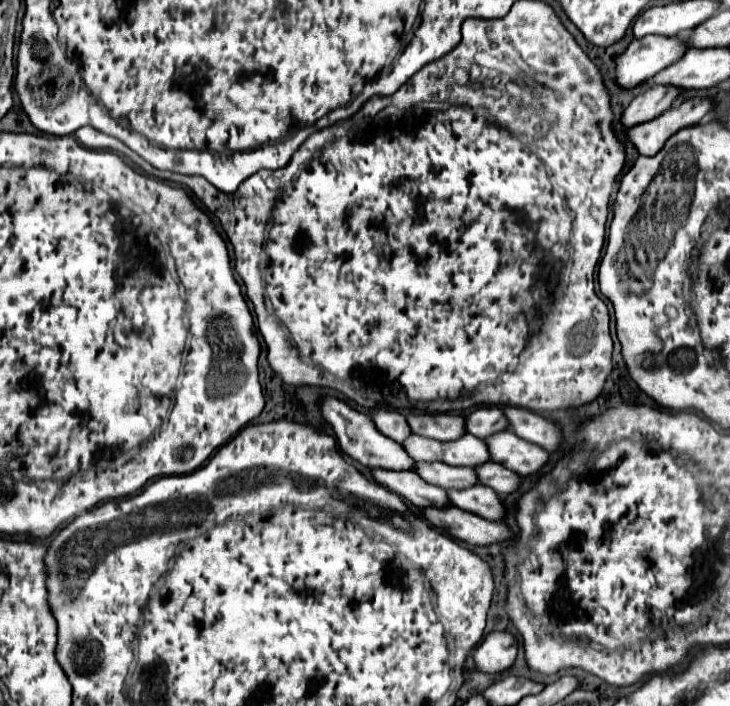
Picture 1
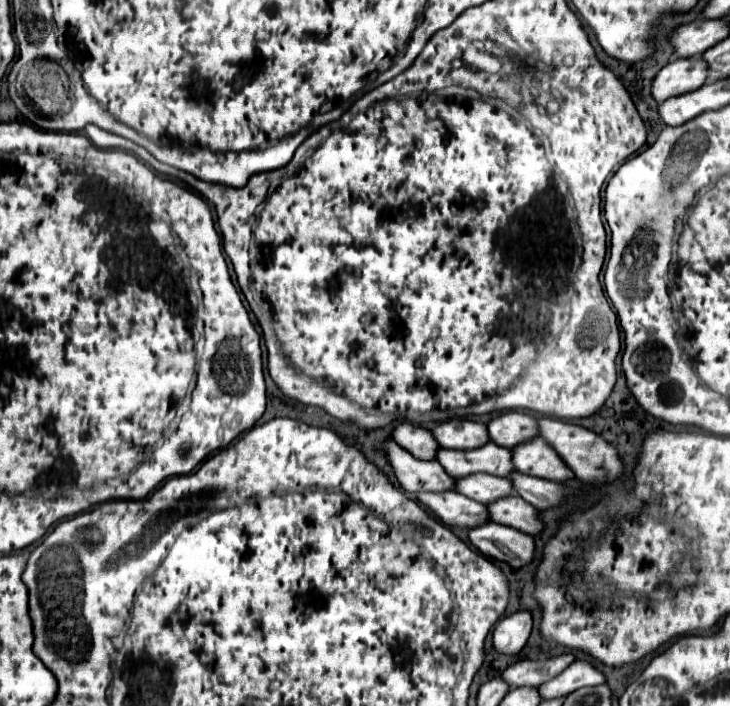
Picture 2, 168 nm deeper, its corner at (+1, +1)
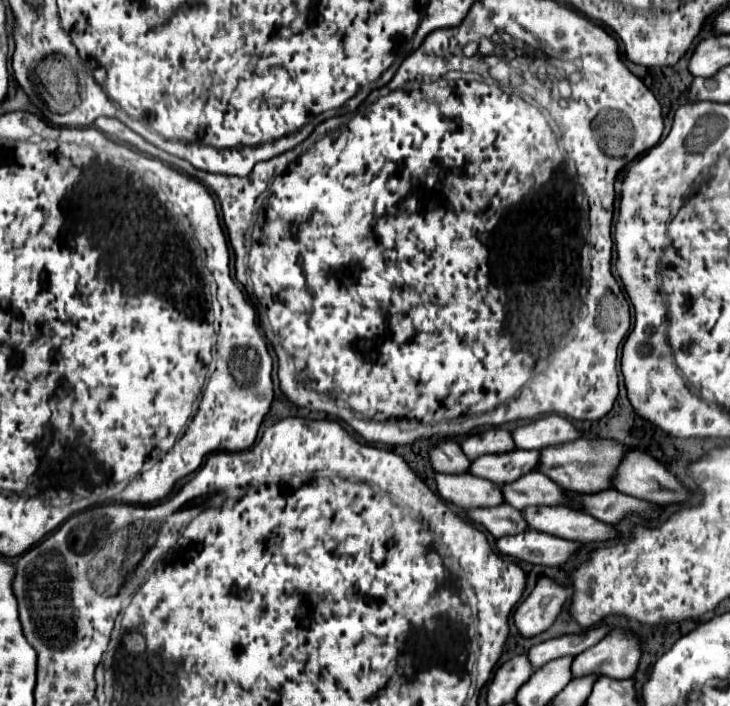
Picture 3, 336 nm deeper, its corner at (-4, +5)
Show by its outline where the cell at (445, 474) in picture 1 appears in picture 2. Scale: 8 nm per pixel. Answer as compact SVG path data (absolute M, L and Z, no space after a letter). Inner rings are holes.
M474 473L456 479L456 491L480 503L494 503L498 499L514 495L514 485L510 479L494 477L488 473Z

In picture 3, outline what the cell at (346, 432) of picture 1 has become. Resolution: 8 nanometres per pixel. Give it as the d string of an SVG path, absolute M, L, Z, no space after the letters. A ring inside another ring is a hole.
M435 473L437 493L463 509L469 507L493 507L503 503L501 491L495 483L475 477L471 473Z

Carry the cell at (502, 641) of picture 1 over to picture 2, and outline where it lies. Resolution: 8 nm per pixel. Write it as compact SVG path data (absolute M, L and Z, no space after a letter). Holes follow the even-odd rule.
M516 611L498 621L494 629L494 647L500 653L518 655L532 633L532 613Z

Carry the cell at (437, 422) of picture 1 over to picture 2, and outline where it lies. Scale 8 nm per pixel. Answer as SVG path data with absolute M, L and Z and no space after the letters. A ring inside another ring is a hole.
M452 419L446 423L440 423L434 431L434 437L444 449L476 449L490 441L488 429L484 423L466 421L466 419Z

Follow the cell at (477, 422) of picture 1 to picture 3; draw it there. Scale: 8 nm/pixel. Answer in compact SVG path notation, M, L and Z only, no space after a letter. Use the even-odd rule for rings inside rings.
M543 415L533 423L519 425L511 431L515 447L519 449L543 449L545 445L557 445L579 437L575 425L561 415Z

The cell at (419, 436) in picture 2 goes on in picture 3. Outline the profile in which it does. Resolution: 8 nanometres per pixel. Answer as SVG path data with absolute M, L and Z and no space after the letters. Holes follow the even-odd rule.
M439 439L429 449L431 467L439 473L465 473L469 471L469 459L463 455L461 447L453 439Z

